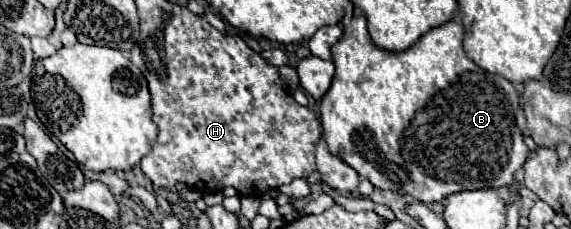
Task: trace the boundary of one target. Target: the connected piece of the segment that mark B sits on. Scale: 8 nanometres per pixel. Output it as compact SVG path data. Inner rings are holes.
M355 16L349 22L349 26L343 30L341 40L331 48L331 54L333 54L333 64L335 64L335 76L333 76L329 90L319 100L323 136L325 136L325 142L329 146L329 152L333 156L339 156L351 168L355 168L355 172L361 178L367 178L375 188L379 188L379 190L403 190L403 192L411 194L415 200L429 204L429 202L443 202L449 194L459 192L459 190L501 188L501 186L513 182L513 174L517 172L519 166L523 166L523 162L527 158L527 146L521 138L521 132L517 136L517 124L515 124L515 112L519 108L519 96L517 96L517 92L509 80L481 70L471 58L467 58L467 54L463 50L463 26L457 20L451 20L439 28L429 30L405 52L385 52L371 42L365 18Z

